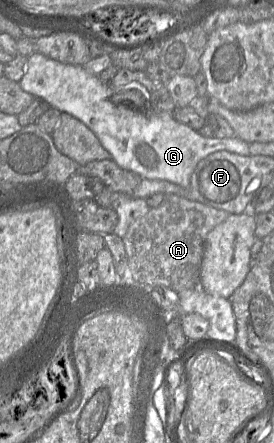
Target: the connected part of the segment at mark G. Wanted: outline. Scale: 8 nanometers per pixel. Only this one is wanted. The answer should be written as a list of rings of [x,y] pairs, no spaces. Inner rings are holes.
[[[38,52],[27,59],[27,69],[19,81],[21,88],[44,99],[51,108],[68,113],[82,121],[99,139],[117,165],[139,174],[143,179],[166,180],[188,187],[198,163],[208,155],[225,150],[249,155],[249,143],[237,136],[206,138],[197,131],[175,120],[173,112],[157,107],[151,114],[141,114],[118,102],[119,94],[105,86],[98,76],[88,73],[83,66],[60,63]]]

